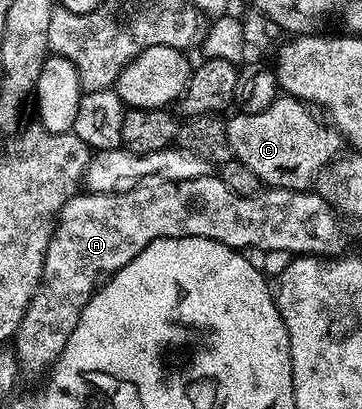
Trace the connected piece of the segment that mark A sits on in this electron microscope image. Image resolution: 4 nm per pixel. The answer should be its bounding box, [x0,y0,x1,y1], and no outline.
[16,174,346,367]

